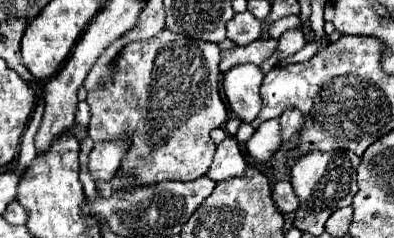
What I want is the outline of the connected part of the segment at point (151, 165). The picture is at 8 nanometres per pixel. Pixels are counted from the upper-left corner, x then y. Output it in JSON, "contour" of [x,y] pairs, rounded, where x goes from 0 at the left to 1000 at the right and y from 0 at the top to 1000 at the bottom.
{"contour":[[[414,122],[388,164],[327,181],[317,206],[307,206],[297,256],[287,256],[287,340],[266,340],[256,374],[241,374],[221,399],[221,433],[231,450],[231,584],[322,584],[327,626],[302,718],[343,744],[353,777],[424,752],[490,761],[520,735],[546,651],[546,601],[530,559],[576,508],[576,458],[556,399],[556,256],[561,214],[551,189],[530,172],[490,172],[480,155],[444,147],[429,122]]]}

